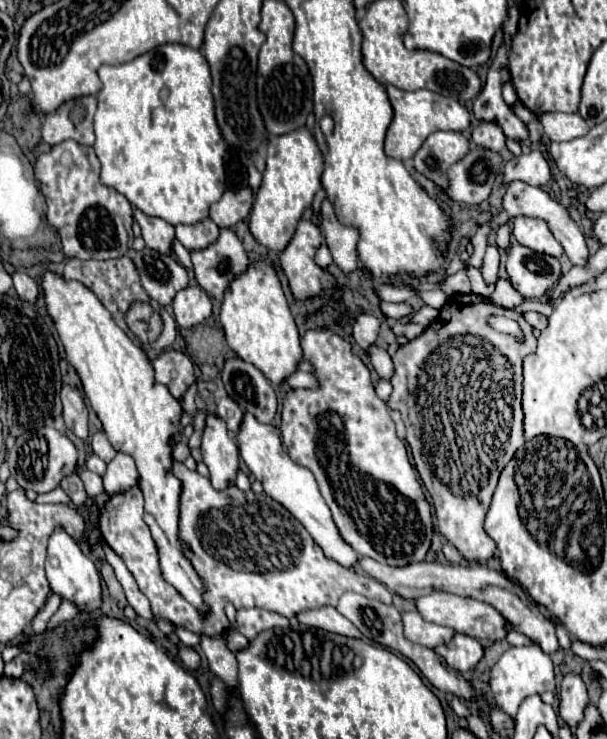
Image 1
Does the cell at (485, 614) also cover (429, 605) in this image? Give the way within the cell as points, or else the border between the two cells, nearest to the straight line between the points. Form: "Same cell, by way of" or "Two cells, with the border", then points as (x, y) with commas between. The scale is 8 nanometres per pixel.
Same cell, by way of (457, 611)

